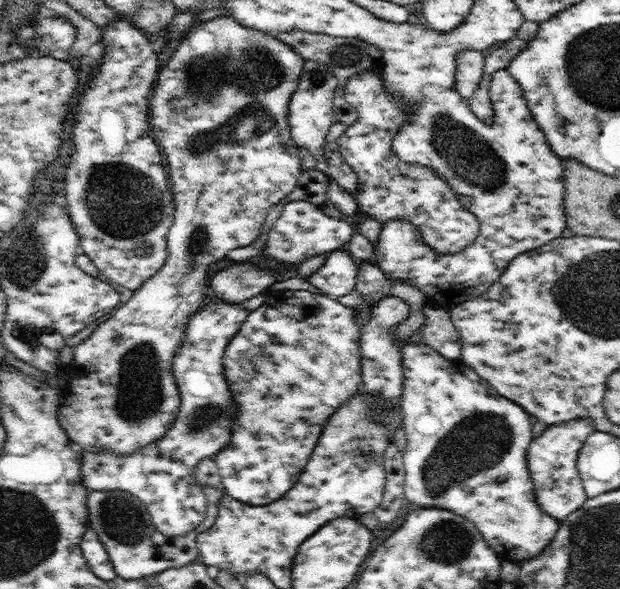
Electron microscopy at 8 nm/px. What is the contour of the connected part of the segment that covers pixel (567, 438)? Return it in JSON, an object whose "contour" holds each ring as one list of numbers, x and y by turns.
{"contour":[[573,419,567,423,548,425,543,434,537,436,529,446,527,462,536,500,549,516,559,521,573,511,580,510,588,499,577,470,577,459,585,440,595,431,591,419]]}

